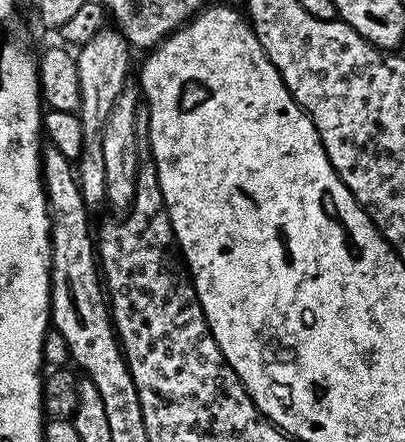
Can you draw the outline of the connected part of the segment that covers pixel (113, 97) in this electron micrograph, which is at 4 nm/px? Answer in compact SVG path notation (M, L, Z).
M114 26L95 32L77 52L77 79L81 81L81 106L78 113L81 118L81 134L83 135L83 152L77 161L77 179L83 201L88 210L103 208L105 194L105 161L101 154L101 136L105 130L105 122L113 110L113 102L117 102L117 94L121 94L124 85L129 82L127 71L131 68L133 49L127 39Z

